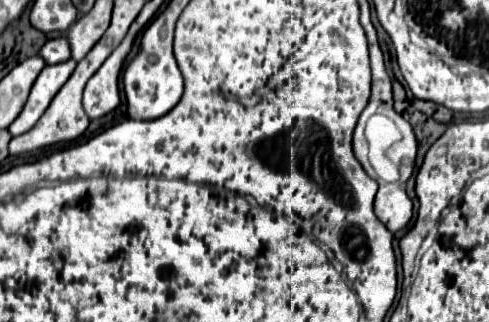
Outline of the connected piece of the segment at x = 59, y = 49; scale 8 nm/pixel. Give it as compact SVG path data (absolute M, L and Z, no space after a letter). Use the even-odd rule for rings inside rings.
M65 36L55 38L55 40L49 40L49 42L41 48L41 56L45 58L47 64L61 64L61 62L69 60L69 58L71 58L69 40L67 40Z

